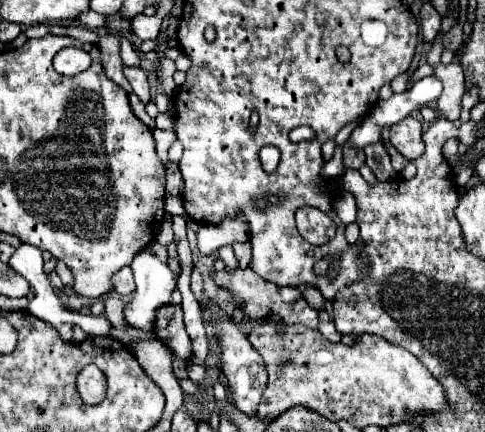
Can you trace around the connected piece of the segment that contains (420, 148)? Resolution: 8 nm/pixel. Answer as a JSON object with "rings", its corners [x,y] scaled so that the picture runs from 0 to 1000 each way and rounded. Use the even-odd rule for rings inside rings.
{"rings":[[[841,269],[804,292],[804,333],[841,370],[862,366],[874,352],[870,282],[858,278],[854,269]]]}

